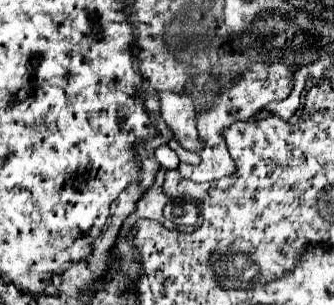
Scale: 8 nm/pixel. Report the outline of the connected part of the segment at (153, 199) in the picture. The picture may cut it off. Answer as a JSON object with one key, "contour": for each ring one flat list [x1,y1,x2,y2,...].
{"contour":[[160,167,158,173,156,173,156,179,154,179,154,185,152,185,150,189,146,189,146,193,138,199,136,211,126,217,126,221,124,221,124,225,122,225,122,229,120,229,120,235,122,235,122,237,126,237,126,233,132,229,132,225,134,225,138,219,154,219,154,221,164,223,162,209,164,209,164,205,172,203,170,197,166,199,166,195,162,195,164,173,166,173,166,169]]}

